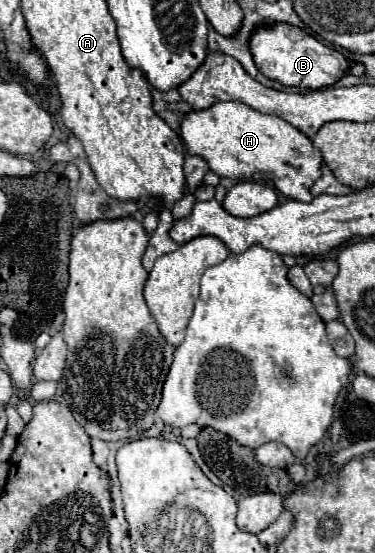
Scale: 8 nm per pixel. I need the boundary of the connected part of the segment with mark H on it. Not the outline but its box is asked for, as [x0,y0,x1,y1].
[180,101,322,203]

